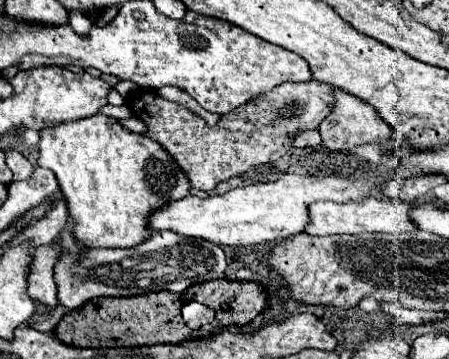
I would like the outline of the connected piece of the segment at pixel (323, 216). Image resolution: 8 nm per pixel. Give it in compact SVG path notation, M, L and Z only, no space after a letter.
M366 198L362 202L346 202L346 204L316 202L314 206L310 206L310 224L306 226L306 234L332 236L332 234L360 234L360 232L386 232L386 234L414 232L418 230L418 226L410 218L410 212L414 208L416 208L414 204L406 204L398 200L376 200L376 198Z

